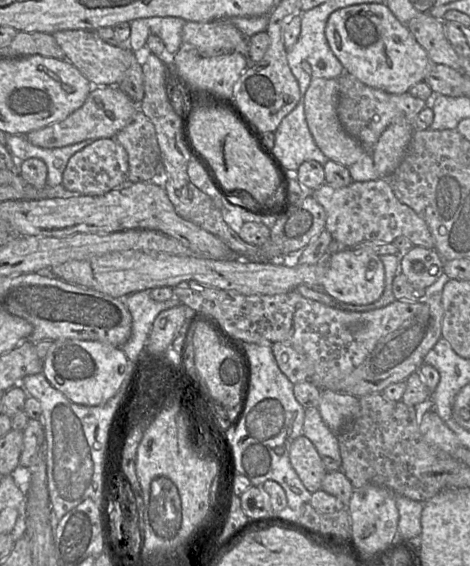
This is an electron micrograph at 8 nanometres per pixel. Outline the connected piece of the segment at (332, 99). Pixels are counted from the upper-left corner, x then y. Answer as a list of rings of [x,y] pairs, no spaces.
[[[337,78],[313,79],[305,94],[305,117],[313,139],[323,154],[329,160],[349,167],[356,163],[366,153],[366,150],[357,139],[350,136],[343,128],[337,113],[338,101],[339,84]]]

